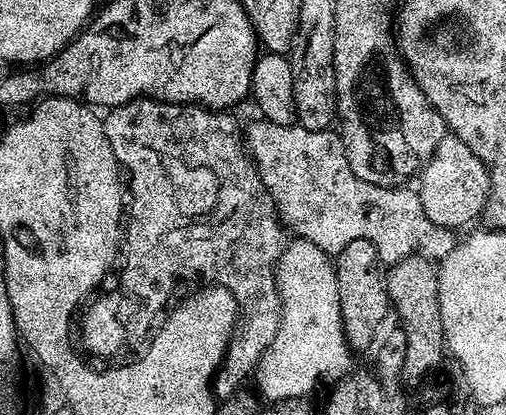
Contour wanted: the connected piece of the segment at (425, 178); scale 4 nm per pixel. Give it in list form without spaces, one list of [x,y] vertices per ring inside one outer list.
[[[448,133],[436,147],[436,153],[422,168],[420,178],[416,184],[416,190],[420,201],[424,205],[424,213],[428,221],[432,221],[441,227],[459,229],[458,227],[469,228],[475,218],[481,216],[490,196],[490,178],[486,172],[486,166],[460,141],[453,133]]]

